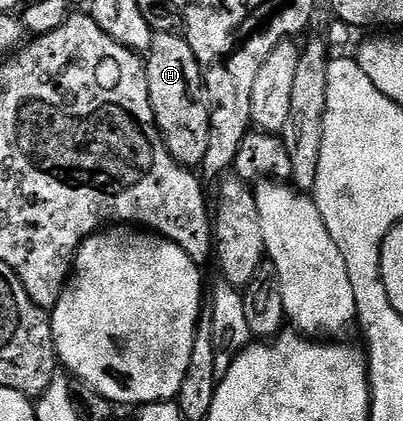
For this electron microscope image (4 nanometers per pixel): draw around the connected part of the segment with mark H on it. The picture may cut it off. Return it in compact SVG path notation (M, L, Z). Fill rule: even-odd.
M159 31L145 61L154 120L162 131L166 148L177 163L191 169L197 168L210 148L210 98L196 53L192 53L190 43L181 34Z

